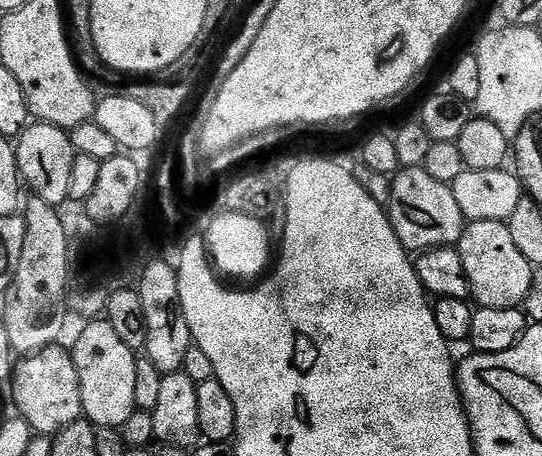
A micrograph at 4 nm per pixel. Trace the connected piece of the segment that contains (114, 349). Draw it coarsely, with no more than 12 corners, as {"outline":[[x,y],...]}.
{"outline":[[105,318],[72,347],[82,414],[121,430],[136,410],[135,349]]}

